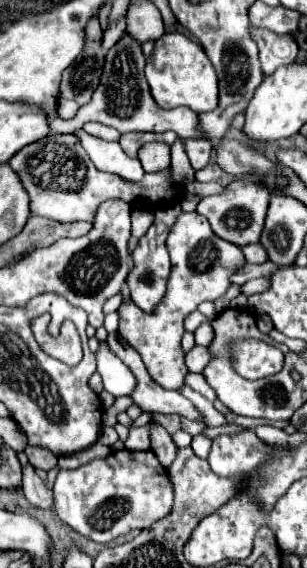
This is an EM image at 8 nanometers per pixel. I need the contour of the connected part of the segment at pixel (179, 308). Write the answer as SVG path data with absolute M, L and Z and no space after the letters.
M196 211L178 215L172 231L168 233L166 247L172 261L172 273L168 277L168 291L164 299L152 313L144 313L134 303L122 303L118 307L118 335L140 353L150 377L158 385L164 389L180 389L184 385L184 377L188 375L184 363L186 353L180 345L184 335L184 319L198 307L198 303L216 301L226 293L230 287L228 275L232 275L236 267L244 265L244 255L240 247L216 237L210 223Z

